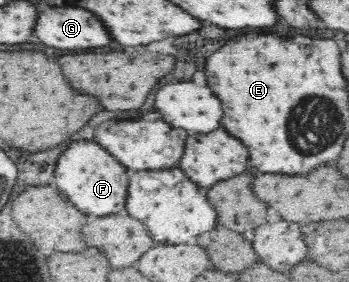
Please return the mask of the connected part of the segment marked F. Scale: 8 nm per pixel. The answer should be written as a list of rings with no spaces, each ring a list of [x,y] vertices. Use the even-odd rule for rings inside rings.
[[[76,141],[58,157],[54,167],[54,181],[56,187],[82,213],[104,217],[124,209],[126,191],[128,191],[126,169],[112,155],[108,155],[108,151],[104,151],[100,145],[94,145],[90,141]]]

